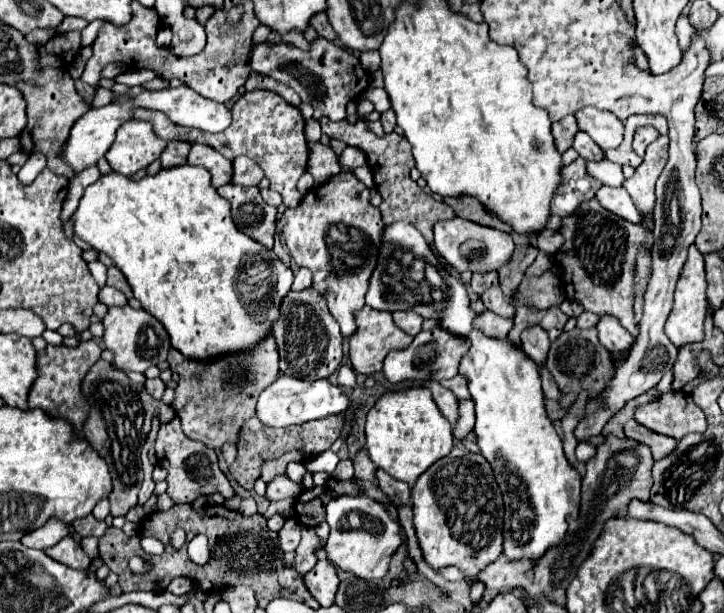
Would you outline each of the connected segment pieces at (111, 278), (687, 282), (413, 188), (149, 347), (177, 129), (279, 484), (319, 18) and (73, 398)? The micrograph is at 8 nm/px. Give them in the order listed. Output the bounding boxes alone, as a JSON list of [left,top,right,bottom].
[[106,266,132,298],[664,244,708,346],[320,118,454,246],[102,306,170,372],[134,90,308,208],[266,476,300,502],[310,12,336,42],[28,340,102,432]]

